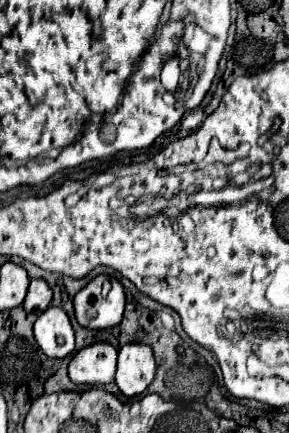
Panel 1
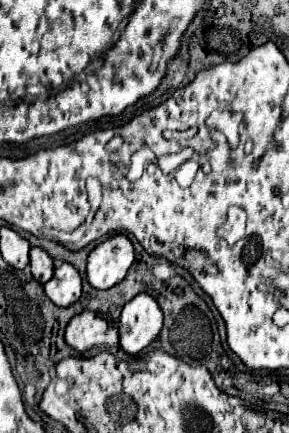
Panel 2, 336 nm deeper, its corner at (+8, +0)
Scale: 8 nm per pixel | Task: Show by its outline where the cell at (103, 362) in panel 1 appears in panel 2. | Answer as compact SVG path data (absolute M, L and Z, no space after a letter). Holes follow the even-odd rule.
M84 311L68 323L66 343L78 353L88 353L96 347L112 351L118 345L118 327L92 311Z

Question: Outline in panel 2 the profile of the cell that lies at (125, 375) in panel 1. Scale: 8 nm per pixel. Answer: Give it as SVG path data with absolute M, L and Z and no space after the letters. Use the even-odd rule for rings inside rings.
M140 293L124 305L120 315L120 347L128 355L138 355L156 341L162 331L162 311L154 297Z

